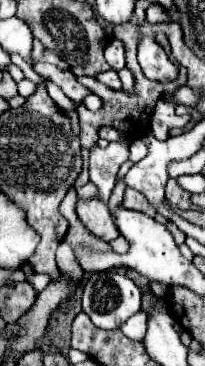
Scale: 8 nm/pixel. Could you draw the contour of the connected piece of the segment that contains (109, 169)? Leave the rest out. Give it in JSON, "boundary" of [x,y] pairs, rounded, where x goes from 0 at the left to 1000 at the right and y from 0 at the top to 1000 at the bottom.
{"boundary":[[[585,388],[527,393],[517,410],[459,399],[439,421],[439,497],[478,514],[478,546],[527,557],[527,541],[566,503],[566,475],[595,443],[624,437],[624,399]]]}

